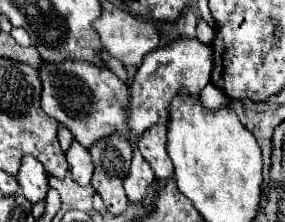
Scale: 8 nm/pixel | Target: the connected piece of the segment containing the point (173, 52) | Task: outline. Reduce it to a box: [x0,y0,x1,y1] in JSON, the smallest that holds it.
[130,37,212,137]

